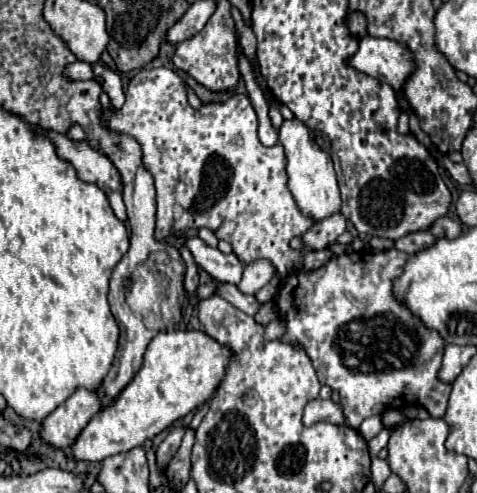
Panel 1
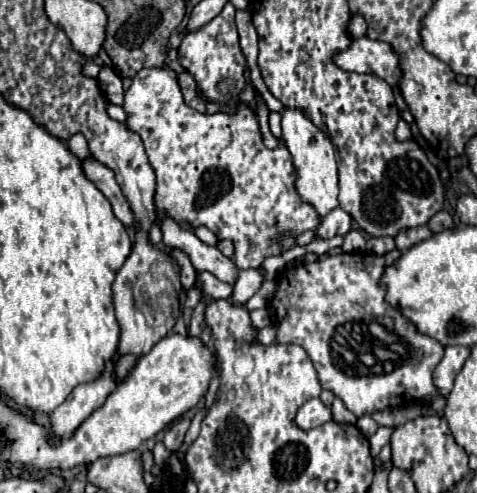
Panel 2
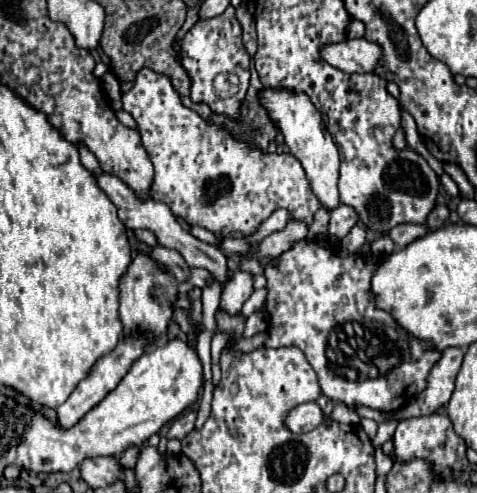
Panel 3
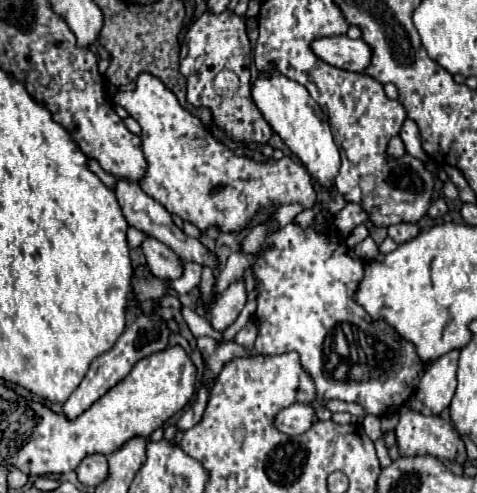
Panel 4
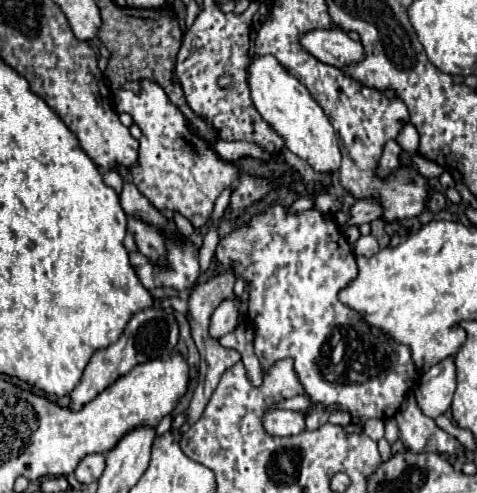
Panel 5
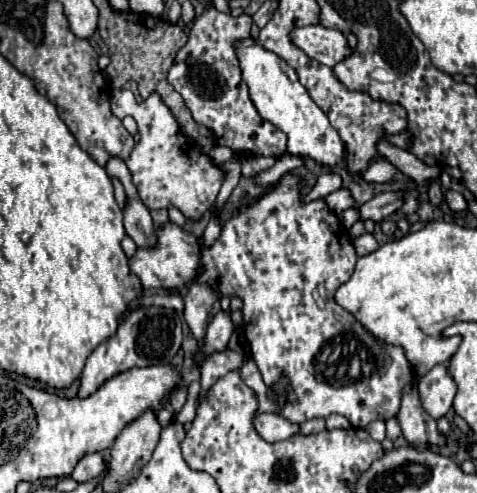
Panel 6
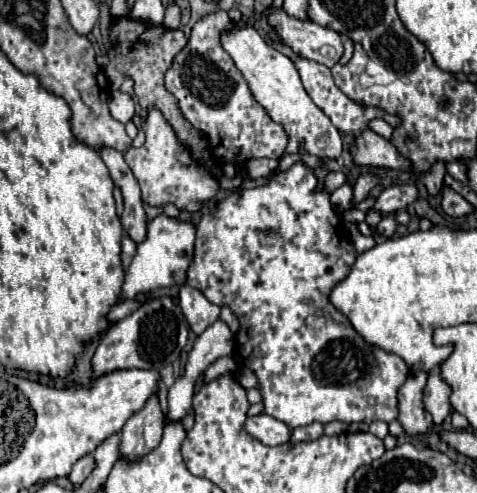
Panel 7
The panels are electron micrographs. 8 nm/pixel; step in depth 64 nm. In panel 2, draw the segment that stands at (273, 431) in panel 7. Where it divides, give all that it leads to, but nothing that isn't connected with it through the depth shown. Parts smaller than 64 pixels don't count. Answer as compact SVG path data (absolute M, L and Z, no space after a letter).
M320 398L308 400L304 406L300 406L300 410L296 414L296 424L302 430L316 428L316 426L320 426L324 422L330 422L330 420L332 420L332 408L326 406Z

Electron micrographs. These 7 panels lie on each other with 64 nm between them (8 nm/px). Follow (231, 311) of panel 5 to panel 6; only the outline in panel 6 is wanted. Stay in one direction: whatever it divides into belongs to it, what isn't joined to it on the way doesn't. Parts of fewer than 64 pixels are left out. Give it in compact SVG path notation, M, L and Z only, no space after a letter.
M220 310L210 326L208 326L208 332L206 332L206 338L204 338L204 348L200 350L200 358L204 358L204 354L210 354L210 352L216 352L216 350L226 350L226 344L230 340L234 332L234 324L232 324L232 316L228 310Z

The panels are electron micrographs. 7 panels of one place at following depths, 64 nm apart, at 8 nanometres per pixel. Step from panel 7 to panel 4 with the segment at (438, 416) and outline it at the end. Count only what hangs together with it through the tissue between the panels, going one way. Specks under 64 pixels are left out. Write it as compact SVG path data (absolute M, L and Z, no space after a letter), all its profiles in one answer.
M452 350L426 368L418 390L408 402L414 412L420 412L424 416L438 416L444 408L448 408L456 390L458 356L460 350Z

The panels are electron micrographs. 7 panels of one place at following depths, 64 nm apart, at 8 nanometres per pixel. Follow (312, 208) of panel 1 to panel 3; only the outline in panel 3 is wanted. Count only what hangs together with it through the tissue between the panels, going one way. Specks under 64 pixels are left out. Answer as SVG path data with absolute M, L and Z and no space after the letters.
M264 90L260 94L260 102L266 106L270 118L278 124L278 128L284 134L286 146L290 148L290 154L296 156L296 160L302 164L308 184L312 188L312 194L320 200L324 210L334 210L340 200L338 200L338 166L340 166L340 152L336 144L332 142L332 136L328 134L320 114L304 96L302 92L296 94L292 90Z

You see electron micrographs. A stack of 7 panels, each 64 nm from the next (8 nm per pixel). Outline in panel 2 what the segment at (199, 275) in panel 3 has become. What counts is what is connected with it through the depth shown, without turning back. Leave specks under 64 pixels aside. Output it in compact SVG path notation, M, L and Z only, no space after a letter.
M202 272L200 280L204 284L206 296L212 296L212 298L230 298L232 296L232 286L216 280L216 276L212 276L210 272Z

